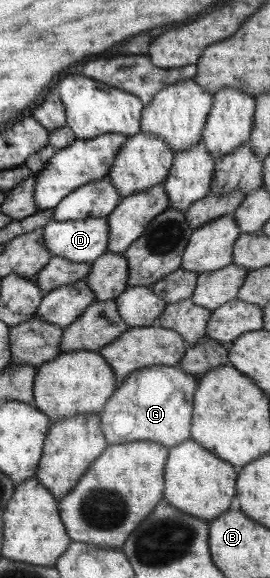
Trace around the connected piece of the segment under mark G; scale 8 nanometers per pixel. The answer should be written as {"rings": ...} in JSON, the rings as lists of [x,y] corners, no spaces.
{"rings":[[[157,365],[137,369],[118,383],[99,413],[99,425],[107,445],[153,441],[169,449],[190,440],[192,401],[198,382],[178,367]]]}

